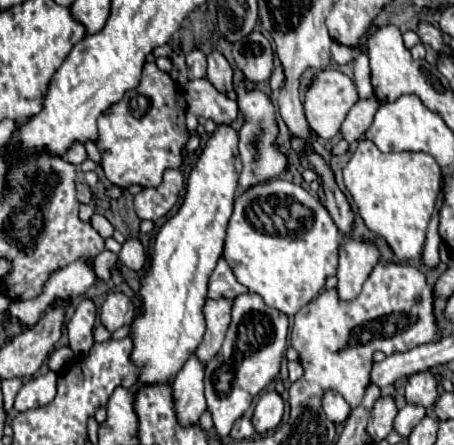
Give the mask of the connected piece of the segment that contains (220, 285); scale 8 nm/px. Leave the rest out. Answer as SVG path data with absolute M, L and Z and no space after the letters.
M221 257L211 279L209 279L209 297L217 299L217 297L237 297L241 293L247 293L247 289L235 279L231 267L227 265L227 261Z

